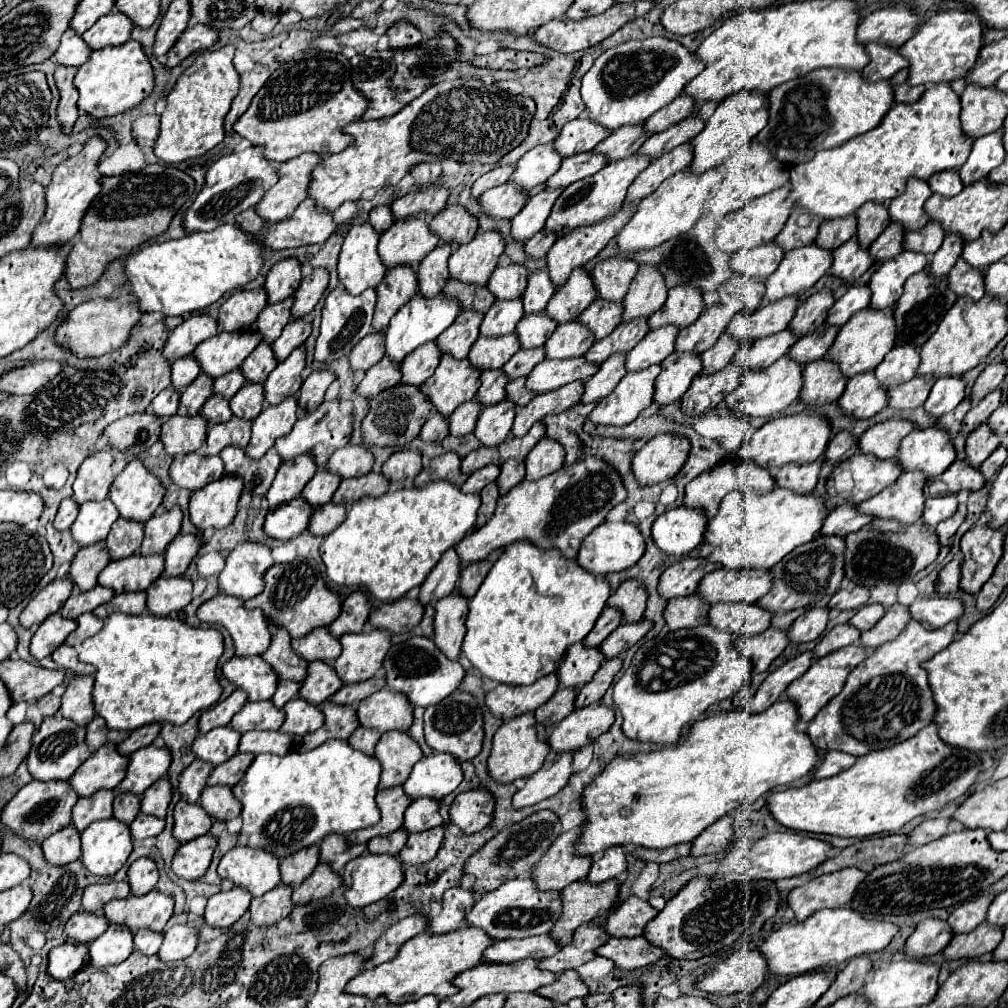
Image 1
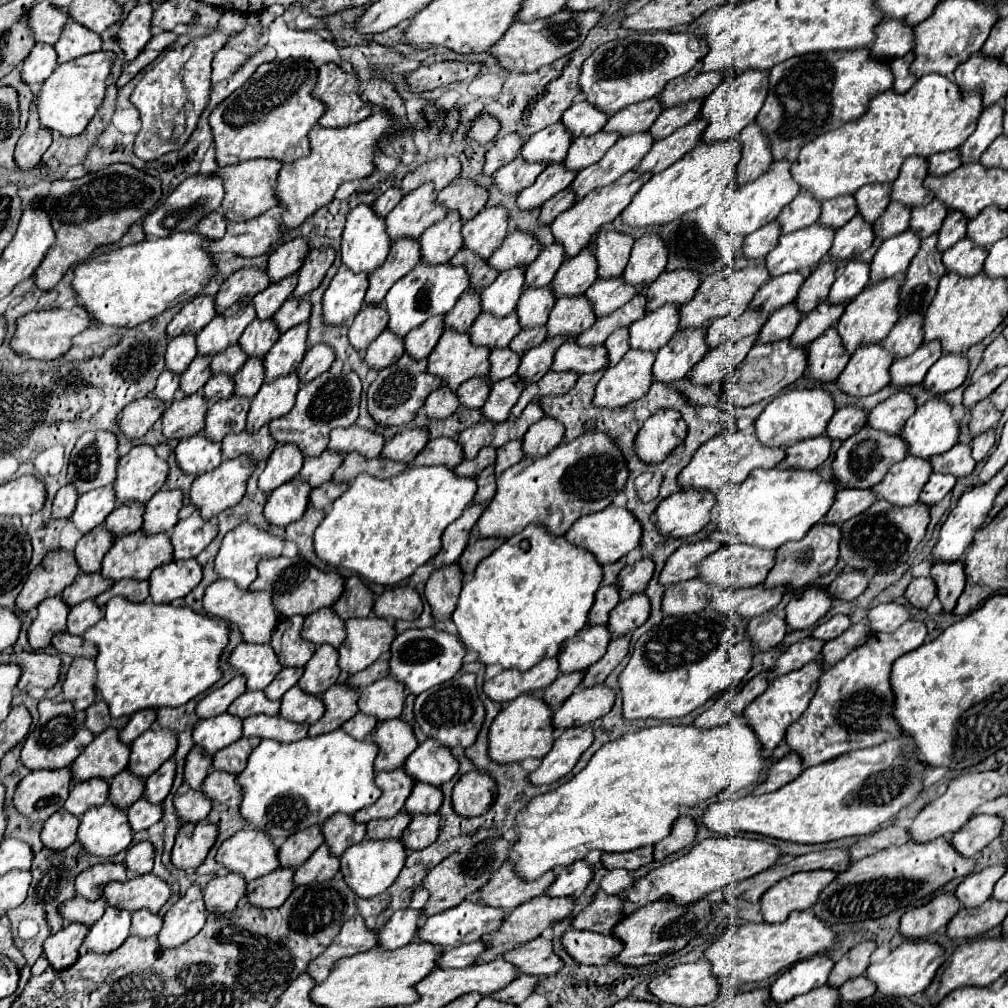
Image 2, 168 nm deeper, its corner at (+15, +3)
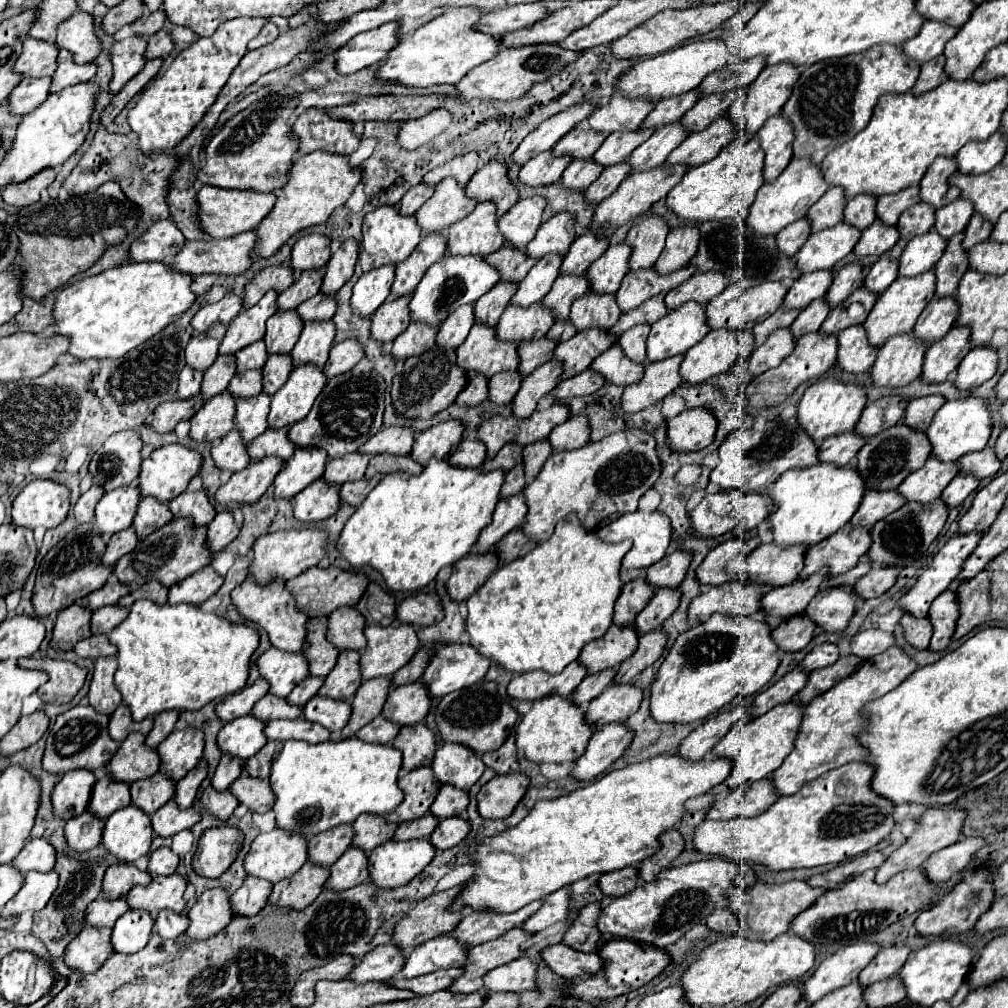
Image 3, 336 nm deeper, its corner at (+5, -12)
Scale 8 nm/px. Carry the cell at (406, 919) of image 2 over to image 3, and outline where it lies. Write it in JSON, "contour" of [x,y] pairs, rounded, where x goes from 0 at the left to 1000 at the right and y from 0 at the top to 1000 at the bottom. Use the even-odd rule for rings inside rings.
{"contour":[[[392,936],[374,938],[366,943],[358,955],[352,957],[348,963],[348,971],[362,975],[362,973],[384,973],[392,969],[402,957],[402,943]]]}

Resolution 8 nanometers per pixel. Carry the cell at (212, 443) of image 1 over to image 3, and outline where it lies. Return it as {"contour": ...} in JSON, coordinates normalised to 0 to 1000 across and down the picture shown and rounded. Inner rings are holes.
{"contour":[[[265,390],[255,392],[253,396],[235,398],[233,408],[233,426],[239,430],[241,439],[249,439],[265,426],[265,410],[267,410],[269,394]]]}

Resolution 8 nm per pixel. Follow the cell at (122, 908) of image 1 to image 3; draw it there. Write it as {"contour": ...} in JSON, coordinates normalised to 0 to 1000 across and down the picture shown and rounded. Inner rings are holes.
{"contour":[[[168,868],[168,870],[152,870],[152,874],[146,880],[132,880],[124,894],[130,902],[140,902],[150,908],[158,906],[160,902],[170,902],[174,906],[180,906],[184,902],[184,886],[186,874],[180,868]]]}

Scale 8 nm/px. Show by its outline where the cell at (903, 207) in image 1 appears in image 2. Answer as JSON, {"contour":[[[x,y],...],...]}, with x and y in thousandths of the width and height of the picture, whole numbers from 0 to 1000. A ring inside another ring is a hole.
{"contour":[[[904,155],[902,159],[898,159],[898,163],[892,171],[892,177],[886,181],[884,198],[896,200],[900,204],[922,202],[926,198],[926,190],[922,190],[916,185],[920,169],[922,169],[922,165],[916,155]]]}

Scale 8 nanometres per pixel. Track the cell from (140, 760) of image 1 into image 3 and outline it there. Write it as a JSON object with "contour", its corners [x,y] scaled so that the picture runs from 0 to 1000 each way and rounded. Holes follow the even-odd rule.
{"contour":[[[191,721],[176,723],[156,741],[156,747],[160,751],[158,767],[168,771],[170,775],[178,775],[199,755],[201,725]]]}

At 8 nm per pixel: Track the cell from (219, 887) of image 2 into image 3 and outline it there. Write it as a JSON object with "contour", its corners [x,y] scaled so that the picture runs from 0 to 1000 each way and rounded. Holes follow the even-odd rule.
{"contour":[[[245,870],[243,876],[227,890],[231,908],[239,908],[239,910],[255,908],[265,898],[265,888],[269,886],[269,880],[271,878],[267,878],[261,872]]]}

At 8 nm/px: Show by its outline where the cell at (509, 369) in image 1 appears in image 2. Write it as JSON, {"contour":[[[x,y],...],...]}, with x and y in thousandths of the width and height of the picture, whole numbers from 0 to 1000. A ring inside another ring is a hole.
{"contour":[[[537,323],[537,325],[519,325],[505,341],[505,345],[509,349],[515,349],[515,351],[521,351],[523,347],[527,347],[529,343],[537,341],[539,337],[543,335],[543,325]]]}

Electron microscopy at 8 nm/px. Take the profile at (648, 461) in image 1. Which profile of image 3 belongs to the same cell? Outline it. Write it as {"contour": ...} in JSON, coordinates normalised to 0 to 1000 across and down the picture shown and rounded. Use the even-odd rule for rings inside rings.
{"contour":[[[701,406],[676,408],[662,420],[662,441],[666,447],[695,447],[707,439],[711,418]]]}

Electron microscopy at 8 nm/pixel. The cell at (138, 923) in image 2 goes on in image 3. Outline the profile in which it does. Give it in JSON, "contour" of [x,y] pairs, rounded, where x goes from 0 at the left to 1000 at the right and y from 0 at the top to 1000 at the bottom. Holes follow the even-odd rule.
{"contour":[[[158,904],[154,910],[152,926],[156,926],[162,932],[174,932],[182,928],[186,922],[186,910],[182,906],[172,906],[172,904]]]}

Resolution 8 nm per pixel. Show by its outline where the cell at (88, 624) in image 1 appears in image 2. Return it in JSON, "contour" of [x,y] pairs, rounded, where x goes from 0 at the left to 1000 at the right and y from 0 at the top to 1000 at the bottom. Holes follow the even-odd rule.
{"contour":[[[84,595],[76,601],[70,603],[68,607],[68,615],[66,615],[66,625],[70,629],[82,629],[86,623],[90,623],[94,617],[98,617],[102,613],[102,603],[94,599],[94,595]]]}

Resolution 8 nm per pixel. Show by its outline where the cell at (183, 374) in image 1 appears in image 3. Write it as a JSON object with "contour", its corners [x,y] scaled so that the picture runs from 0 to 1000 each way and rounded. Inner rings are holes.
{"contour":[[[209,324],[201,332],[189,334],[186,346],[184,346],[184,358],[188,364],[193,364],[195,368],[203,368],[211,362],[215,354],[215,346],[219,342],[219,336],[223,332],[223,324]]]}

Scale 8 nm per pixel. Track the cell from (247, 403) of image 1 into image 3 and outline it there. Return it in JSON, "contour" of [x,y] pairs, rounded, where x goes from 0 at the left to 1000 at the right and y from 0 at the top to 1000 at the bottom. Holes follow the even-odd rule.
{"contour":[[[271,352],[271,354],[267,354],[263,364],[259,366],[261,368],[261,390],[271,392],[273,388],[277,388],[283,382],[289,366],[291,366],[291,362],[289,362],[287,352]]]}

